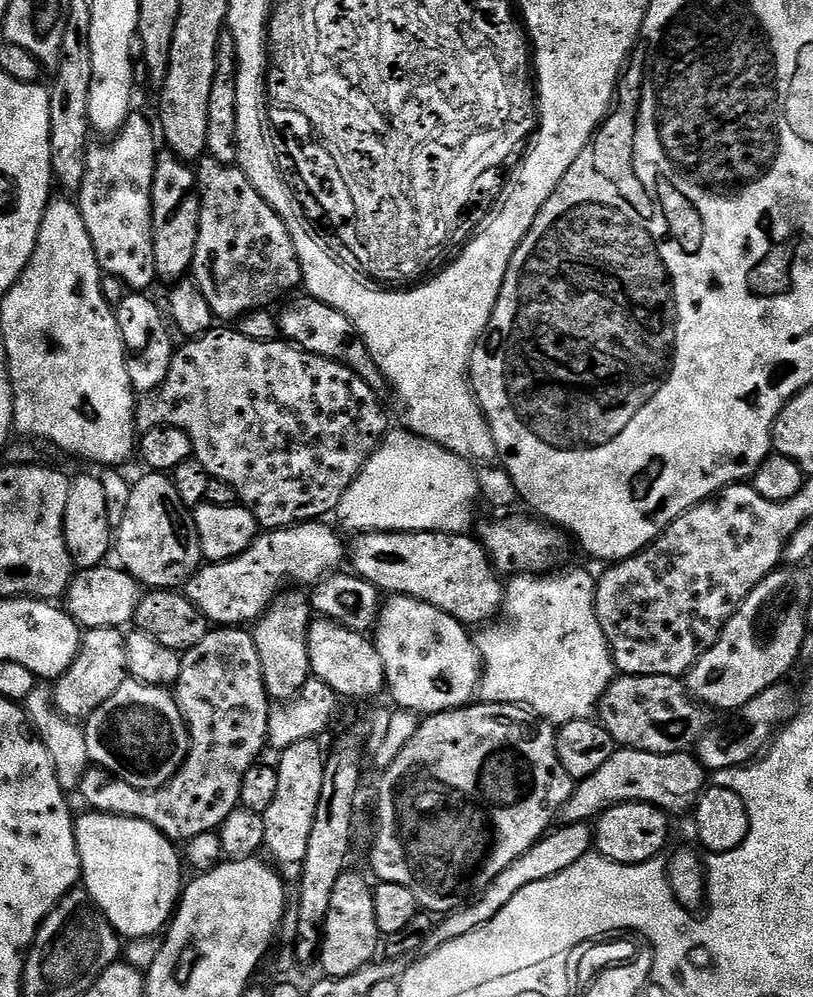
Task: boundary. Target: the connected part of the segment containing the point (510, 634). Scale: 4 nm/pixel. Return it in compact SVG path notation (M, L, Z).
M572 568L569 572L553 570L547 574L516 574L507 581L504 594L504 607L500 609L499 616L487 626L475 633L476 648L480 651L480 687L478 696L485 704L518 704L527 706L535 712L541 720L547 720L553 726L559 726L571 720L591 720L597 715L600 707L600 698L604 695L609 684L616 679L618 673L616 663L612 660L612 651L608 645L606 634L602 634L602 626L598 622L596 613L596 581L595 575L591 576L584 568Z

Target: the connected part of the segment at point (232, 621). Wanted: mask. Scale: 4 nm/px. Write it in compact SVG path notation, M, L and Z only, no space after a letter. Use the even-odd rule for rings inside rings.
M305 522L293 524L290 528L273 528L264 530L257 535L256 541L242 554L233 560L223 560L217 564L208 562L196 569L188 577L182 591L208 621L216 626L248 626L260 619L267 612L272 601L289 586L315 586L325 576L335 573L346 560L346 544L328 525L328 522Z

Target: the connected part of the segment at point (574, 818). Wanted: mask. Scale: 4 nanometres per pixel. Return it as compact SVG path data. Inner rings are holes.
M617 747L616 753L594 774L573 787L572 796L564 804L565 824L586 824L599 818L607 808L626 802L653 804L669 814L693 807L706 787L706 770L691 751L674 754L650 754L646 750Z

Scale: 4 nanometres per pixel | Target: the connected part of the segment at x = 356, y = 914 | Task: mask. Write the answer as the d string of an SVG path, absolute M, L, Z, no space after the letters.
M346 870L334 885L334 894L330 894L330 910L326 914L324 937L320 943L318 968L321 968L325 977L337 980L346 978L346 974L354 974L354 970L362 970L362 966L373 963L382 948L382 937L378 930L378 920L374 918L374 888L367 884L358 873Z

